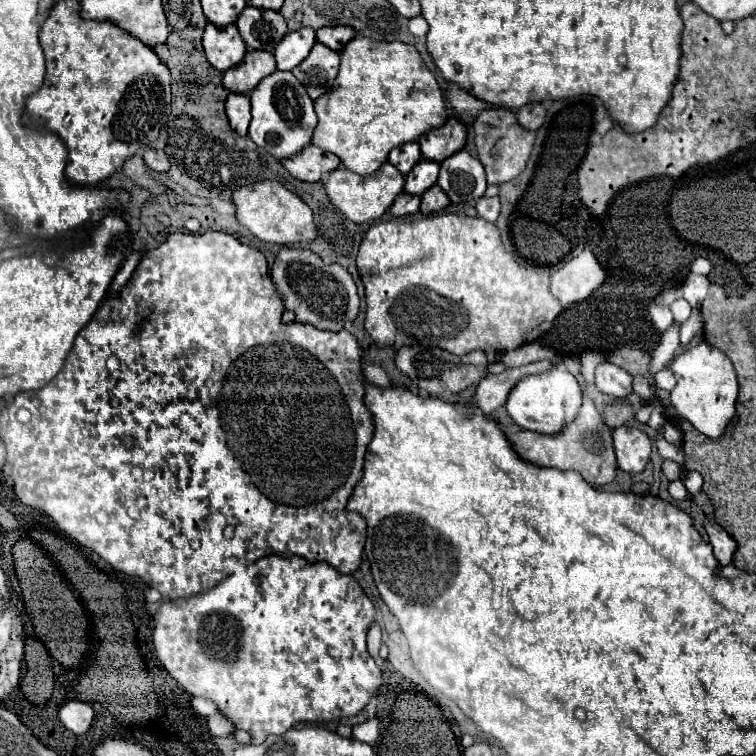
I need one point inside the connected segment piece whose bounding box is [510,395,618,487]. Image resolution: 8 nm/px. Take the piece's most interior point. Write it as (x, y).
(585, 445)

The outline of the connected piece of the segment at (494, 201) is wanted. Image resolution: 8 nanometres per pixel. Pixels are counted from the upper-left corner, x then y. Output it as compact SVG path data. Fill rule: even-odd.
M482 197L478 203L476 203L476 211L482 219L486 221L492 221L496 223L496 217L500 213L500 199L498 197Z

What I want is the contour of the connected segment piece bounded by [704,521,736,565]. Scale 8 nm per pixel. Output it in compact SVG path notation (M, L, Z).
M706 521L704 527L706 527L706 533L708 533L708 541L714 547L714 557L718 559L720 565L728 565L732 561L736 541L716 521Z

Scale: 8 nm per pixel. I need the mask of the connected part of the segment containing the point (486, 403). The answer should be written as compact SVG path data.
M536 361L524 367L516 367L516 369L508 369L500 375L486 375L480 385L476 387L476 403L478 407L490 415L496 407L504 405L510 391L516 387L516 383L528 375L540 375L546 373L554 367L552 361Z

